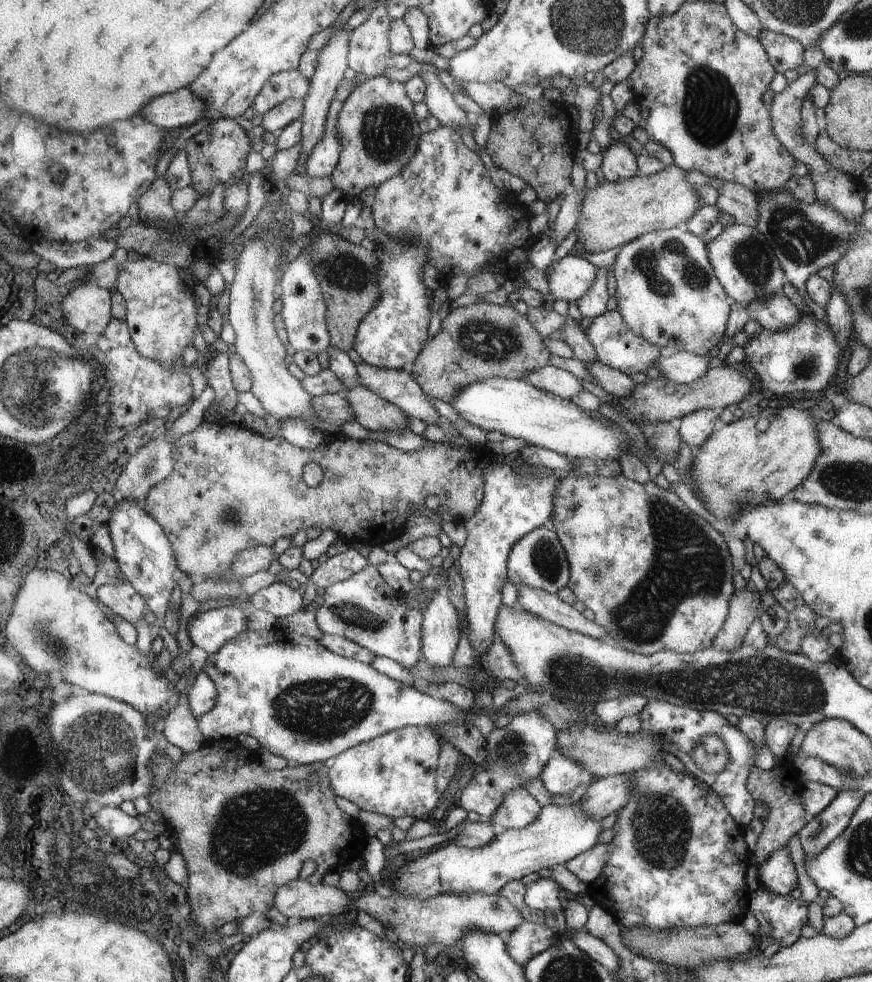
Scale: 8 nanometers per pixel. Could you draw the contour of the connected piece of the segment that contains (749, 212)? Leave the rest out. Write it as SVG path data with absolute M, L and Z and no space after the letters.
M717 181L718 200L715 205L720 211L735 218L736 223L756 227L758 224L758 199L754 190L736 182Z

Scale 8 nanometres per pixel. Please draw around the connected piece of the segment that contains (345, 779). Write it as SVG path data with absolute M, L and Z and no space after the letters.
M406 725L333 757L328 763L328 778L334 792L362 810L393 819L398 816L419 819L441 801L436 788L438 756L440 736L434 734L430 726Z

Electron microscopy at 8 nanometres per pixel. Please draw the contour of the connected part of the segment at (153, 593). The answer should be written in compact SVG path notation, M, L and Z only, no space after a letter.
M120 500L110 512L110 538L114 544L114 558L121 574L146 600L147 609L156 614L155 623L163 627L179 569L170 540L164 534L162 526L158 520L154 520L144 511L142 504Z

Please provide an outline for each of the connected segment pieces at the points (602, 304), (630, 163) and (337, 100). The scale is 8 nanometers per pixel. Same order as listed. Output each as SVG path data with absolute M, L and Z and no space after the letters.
M596 266L596 268L598 273L594 284L586 290L580 299L576 300L576 305L584 318L593 319L607 311L606 302L608 302L610 294L608 294L608 288L606 287L606 278L608 278L611 267L600 268Z
M616 136L606 150L602 150L601 169L604 178L613 182L636 176L638 171L637 156L629 145Z
M343 78L338 86L338 92L330 103L324 138L312 148L312 152L304 160L306 172L312 178L330 177L339 160L342 144L338 138L338 114L350 92L356 88L355 78Z

